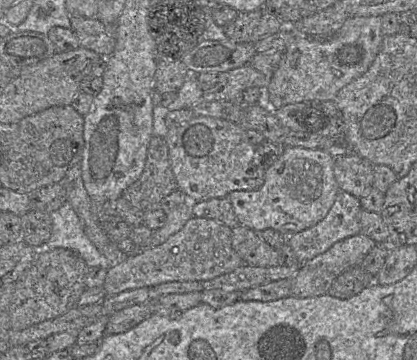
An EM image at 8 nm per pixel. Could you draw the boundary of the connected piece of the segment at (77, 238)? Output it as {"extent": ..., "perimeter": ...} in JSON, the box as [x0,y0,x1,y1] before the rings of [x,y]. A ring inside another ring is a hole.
{"extent":[43,201,110,268],"perimeter":[[[66,201],[59,209],[50,213],[50,218],[51,235],[43,249],[69,249],[76,252],[89,268],[110,267],[107,258],[87,237],[80,218],[69,202]]]}

